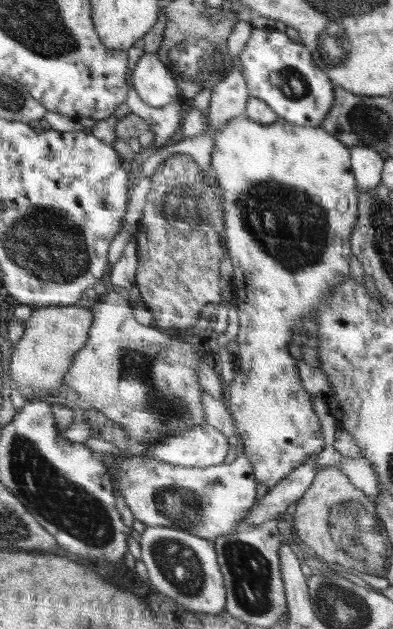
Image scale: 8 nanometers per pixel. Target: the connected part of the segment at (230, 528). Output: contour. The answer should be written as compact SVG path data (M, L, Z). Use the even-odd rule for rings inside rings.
M237 453L229 462L210 467L173 466L167 462L159 462L155 458L132 456L129 458L114 458L107 464L111 477L115 477L115 489L123 496L135 520L146 526L179 527L201 535L213 541L223 534L233 534L242 529L243 518L255 506L255 487L257 479L254 474L253 463L242 453Z

